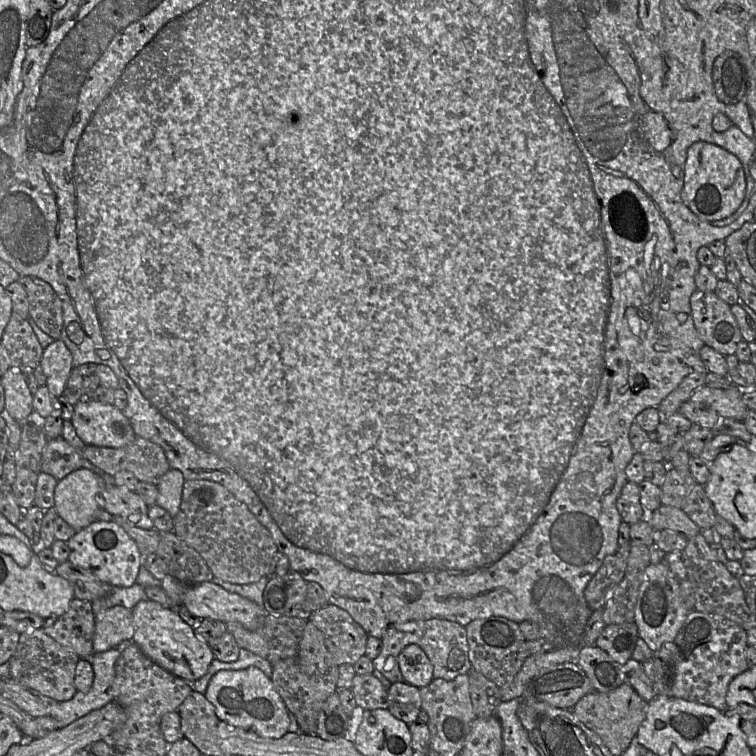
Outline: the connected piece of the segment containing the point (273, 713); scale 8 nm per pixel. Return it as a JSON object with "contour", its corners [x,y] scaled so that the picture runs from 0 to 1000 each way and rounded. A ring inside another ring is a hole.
{"contour":[[[337,881],[320,886],[291,886],[270,917],[284,935],[287,948],[310,963],[332,967],[349,976],[370,976],[381,968],[382,940],[358,897]]]}

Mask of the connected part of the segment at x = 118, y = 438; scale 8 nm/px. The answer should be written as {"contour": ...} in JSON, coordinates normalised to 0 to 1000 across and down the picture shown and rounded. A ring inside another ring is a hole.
{"contour":[[[112,525],[98,536],[94,560],[112,589],[160,593],[180,579],[171,556],[151,534]]]}

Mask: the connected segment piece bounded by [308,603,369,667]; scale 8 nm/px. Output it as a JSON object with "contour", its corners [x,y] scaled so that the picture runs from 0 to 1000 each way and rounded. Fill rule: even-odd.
{"contour":[[[433,799],[414,808],[407,819],[429,840],[442,877],[468,880],[483,865],[485,836],[455,806]]]}

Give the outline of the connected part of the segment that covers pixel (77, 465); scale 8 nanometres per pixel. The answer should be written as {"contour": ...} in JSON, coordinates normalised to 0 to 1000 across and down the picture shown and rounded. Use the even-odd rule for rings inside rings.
{"contour":[[[82,578],[63,582],[56,598],[54,624],[79,636],[94,624],[108,619],[108,607],[108,599]]]}

